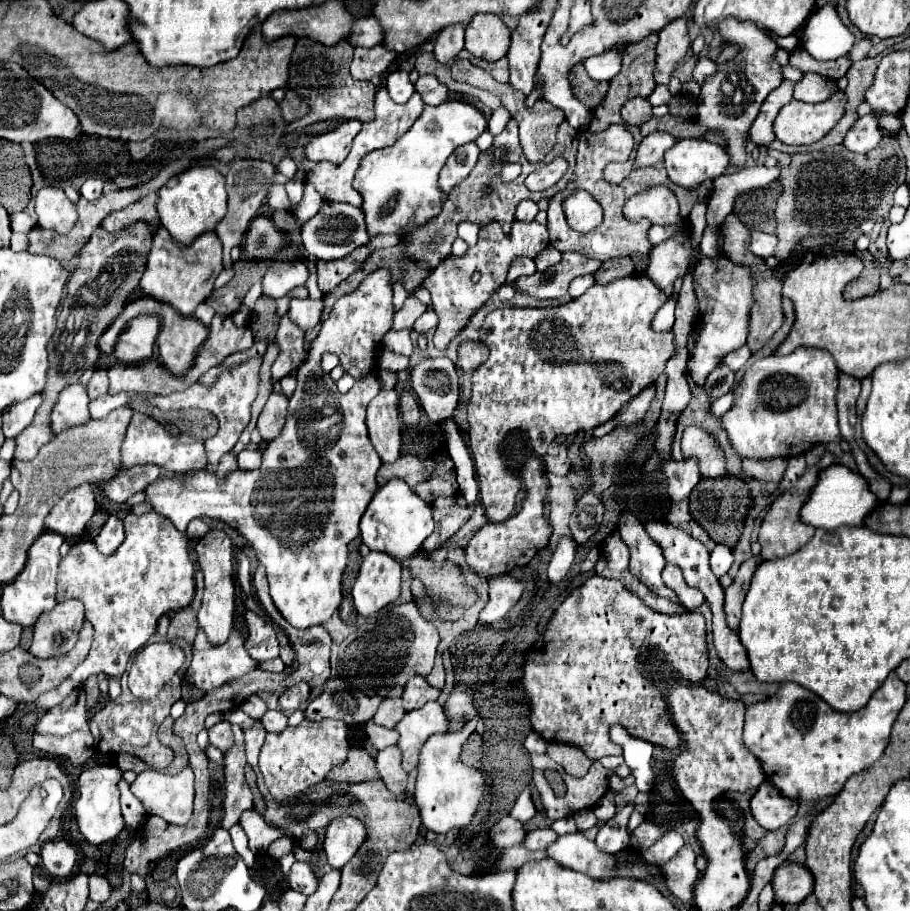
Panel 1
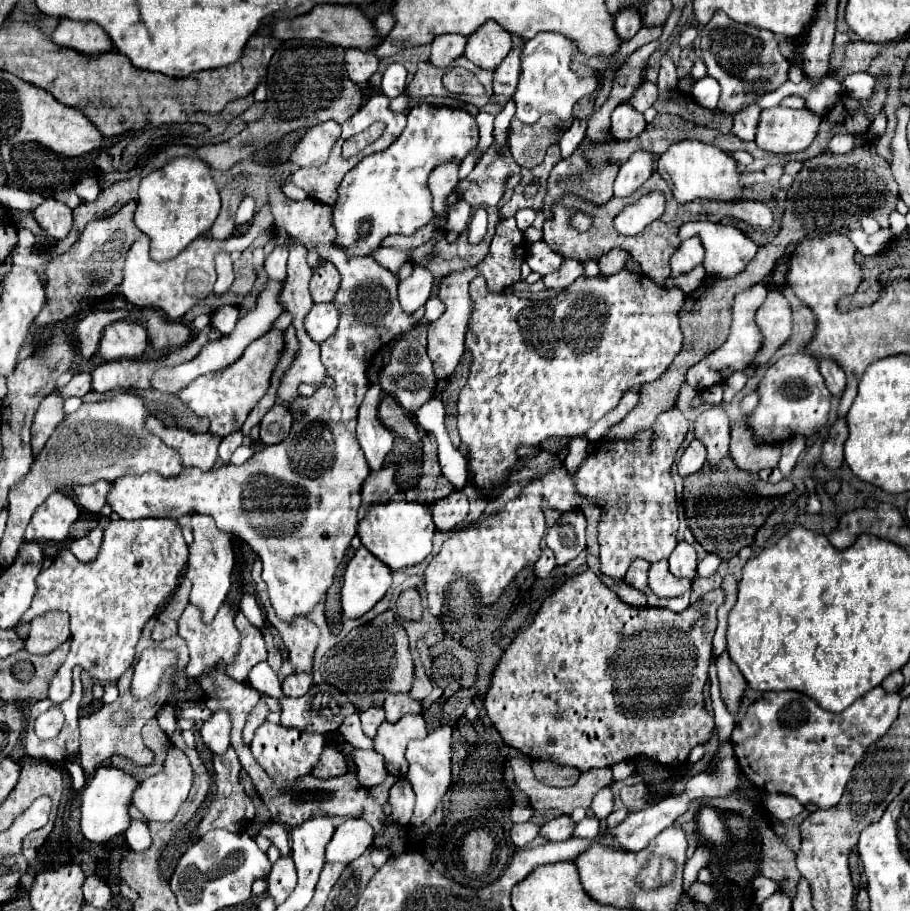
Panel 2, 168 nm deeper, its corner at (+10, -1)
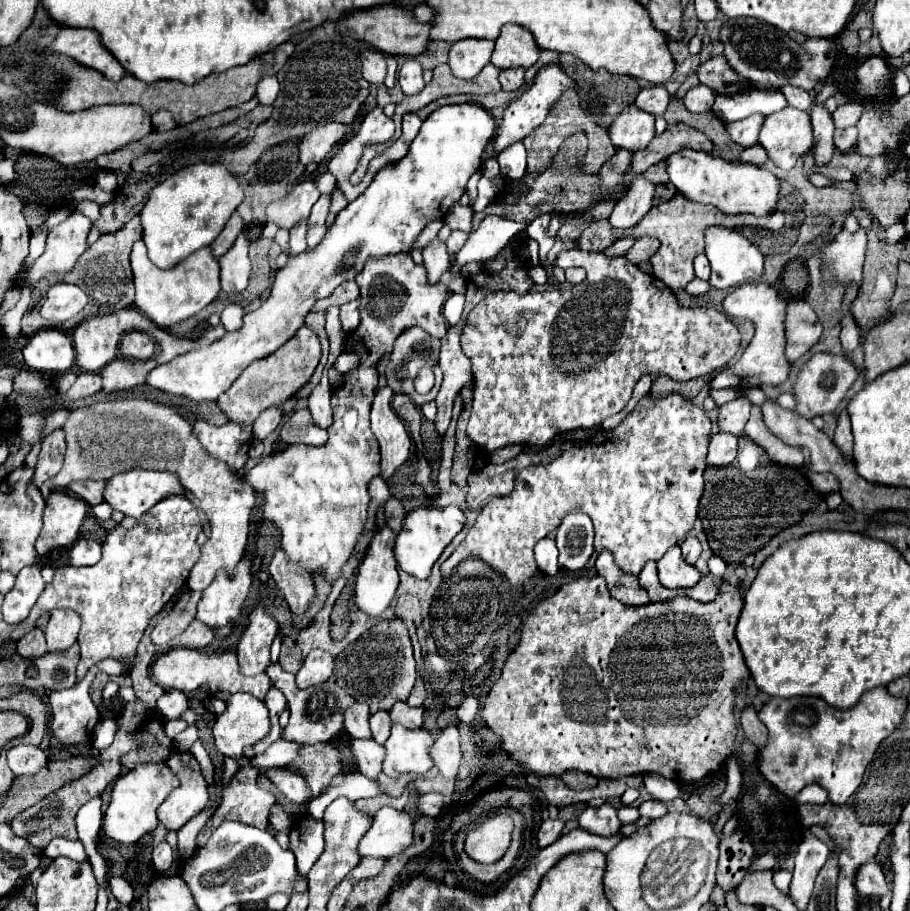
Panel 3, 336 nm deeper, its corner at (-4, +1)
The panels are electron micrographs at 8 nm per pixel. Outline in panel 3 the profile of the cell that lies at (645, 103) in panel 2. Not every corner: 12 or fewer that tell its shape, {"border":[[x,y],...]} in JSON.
{"border":[[663,84],[641,90],[637,108],[661,116],[671,94]]}

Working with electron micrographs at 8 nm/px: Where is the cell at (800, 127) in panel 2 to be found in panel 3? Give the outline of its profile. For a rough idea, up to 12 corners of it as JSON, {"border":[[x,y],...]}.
{"border":[[809,112],[767,116],[759,144],[791,170],[813,146]]}

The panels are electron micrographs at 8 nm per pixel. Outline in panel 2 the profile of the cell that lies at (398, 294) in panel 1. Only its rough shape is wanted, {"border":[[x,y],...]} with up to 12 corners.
{"border":[[379,248],[373,258],[393,274],[405,262],[411,252],[397,248]]}

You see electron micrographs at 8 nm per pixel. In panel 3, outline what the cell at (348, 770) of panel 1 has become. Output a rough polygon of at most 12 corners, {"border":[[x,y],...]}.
{"border":[[313,744],[303,750],[299,764],[319,796],[343,770],[333,744]]}

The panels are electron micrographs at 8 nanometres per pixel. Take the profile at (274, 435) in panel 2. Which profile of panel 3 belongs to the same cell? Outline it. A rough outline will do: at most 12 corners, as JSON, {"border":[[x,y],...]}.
{"border":[[295,410],[281,426],[285,444],[323,444],[327,432],[309,410]]}

